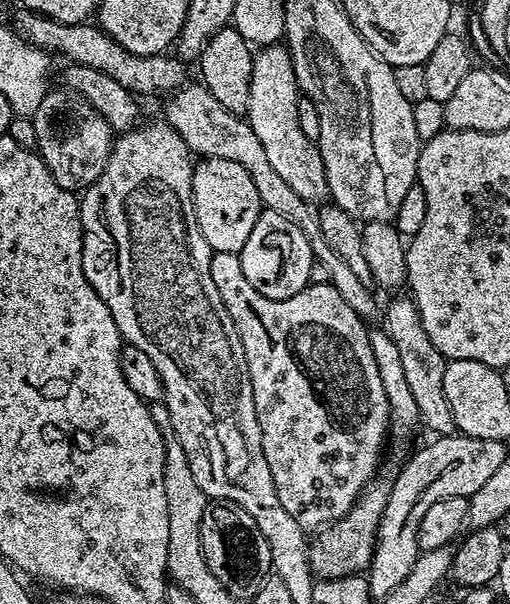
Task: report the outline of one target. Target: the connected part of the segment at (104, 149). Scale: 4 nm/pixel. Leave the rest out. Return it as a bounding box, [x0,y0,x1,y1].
[33,89,113,192]

